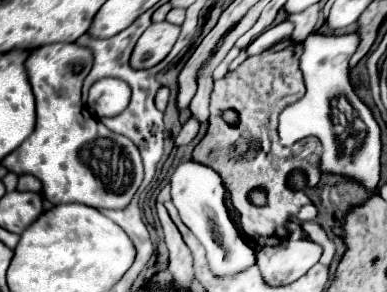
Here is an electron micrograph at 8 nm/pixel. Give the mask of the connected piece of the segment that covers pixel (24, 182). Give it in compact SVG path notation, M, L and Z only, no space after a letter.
M25 174L19 178L19 184L17 184L17 190L31 190L31 192L41 192L43 184L39 184L39 180L31 174Z

